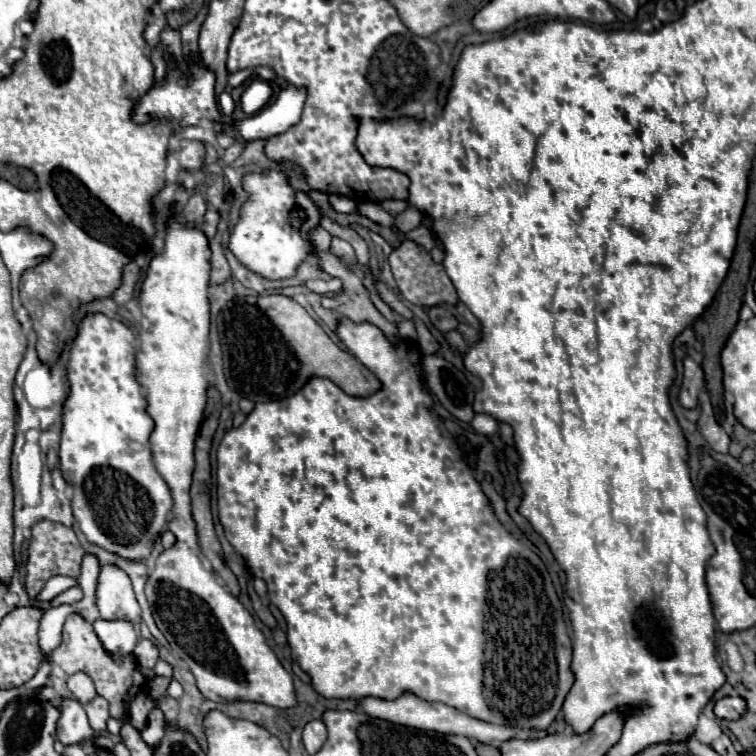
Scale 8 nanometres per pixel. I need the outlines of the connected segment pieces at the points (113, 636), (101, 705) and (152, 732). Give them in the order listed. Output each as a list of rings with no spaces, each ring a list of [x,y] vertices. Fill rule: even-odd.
[[[95,620],[95,634],[101,640],[101,646],[105,652],[115,654],[115,656],[127,656],[133,654],[133,648],[137,644],[137,634],[131,622],[127,620]]]
[[[97,696],[93,698],[91,702],[85,704],[85,712],[89,716],[89,722],[91,722],[91,728],[99,734],[105,730],[105,724],[109,720],[109,702],[103,698],[103,696]]]
[[[153,708],[151,710],[151,714],[149,714],[149,720],[147,720],[147,728],[143,730],[143,734],[149,734],[149,740],[145,738],[145,742],[149,744],[149,746],[155,746],[159,740],[161,740],[161,736],[163,736],[163,714],[161,714],[161,710],[157,710],[157,708]]]

